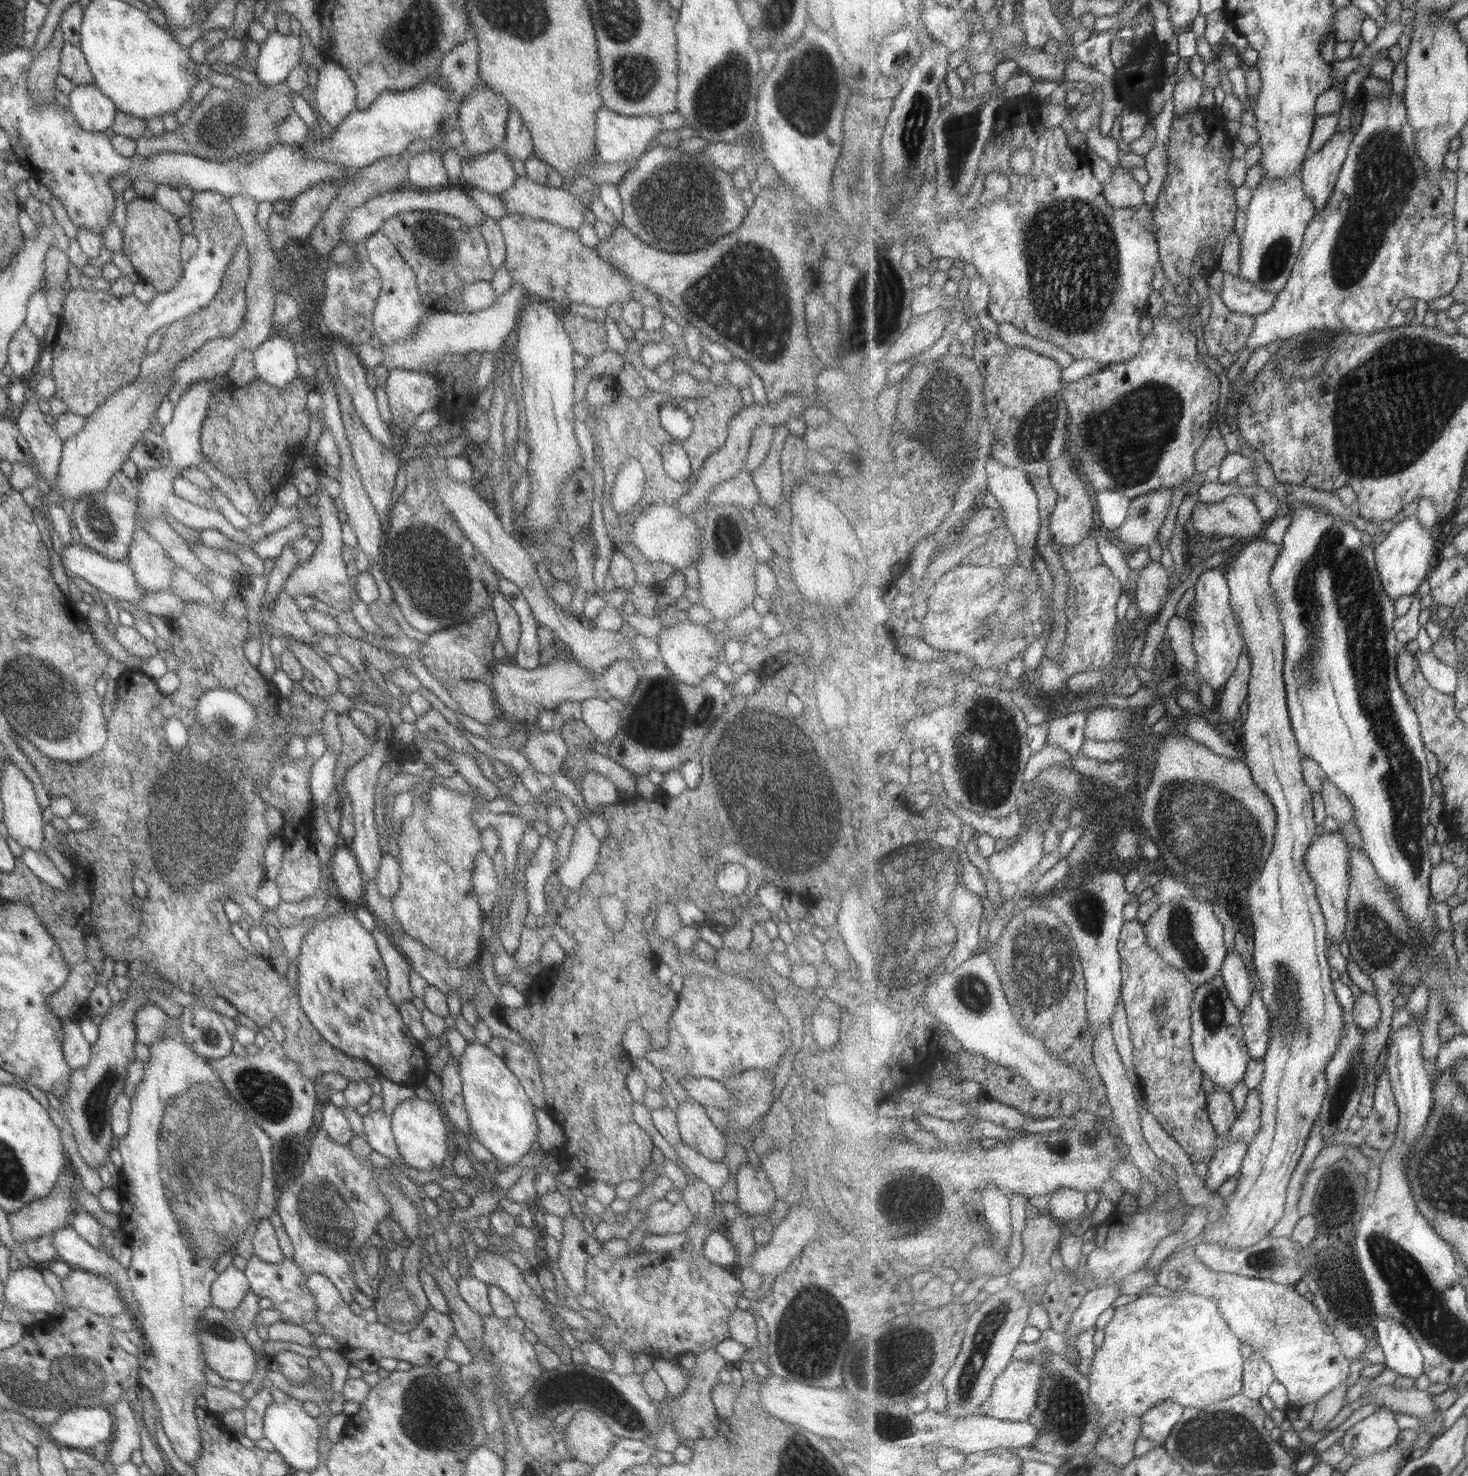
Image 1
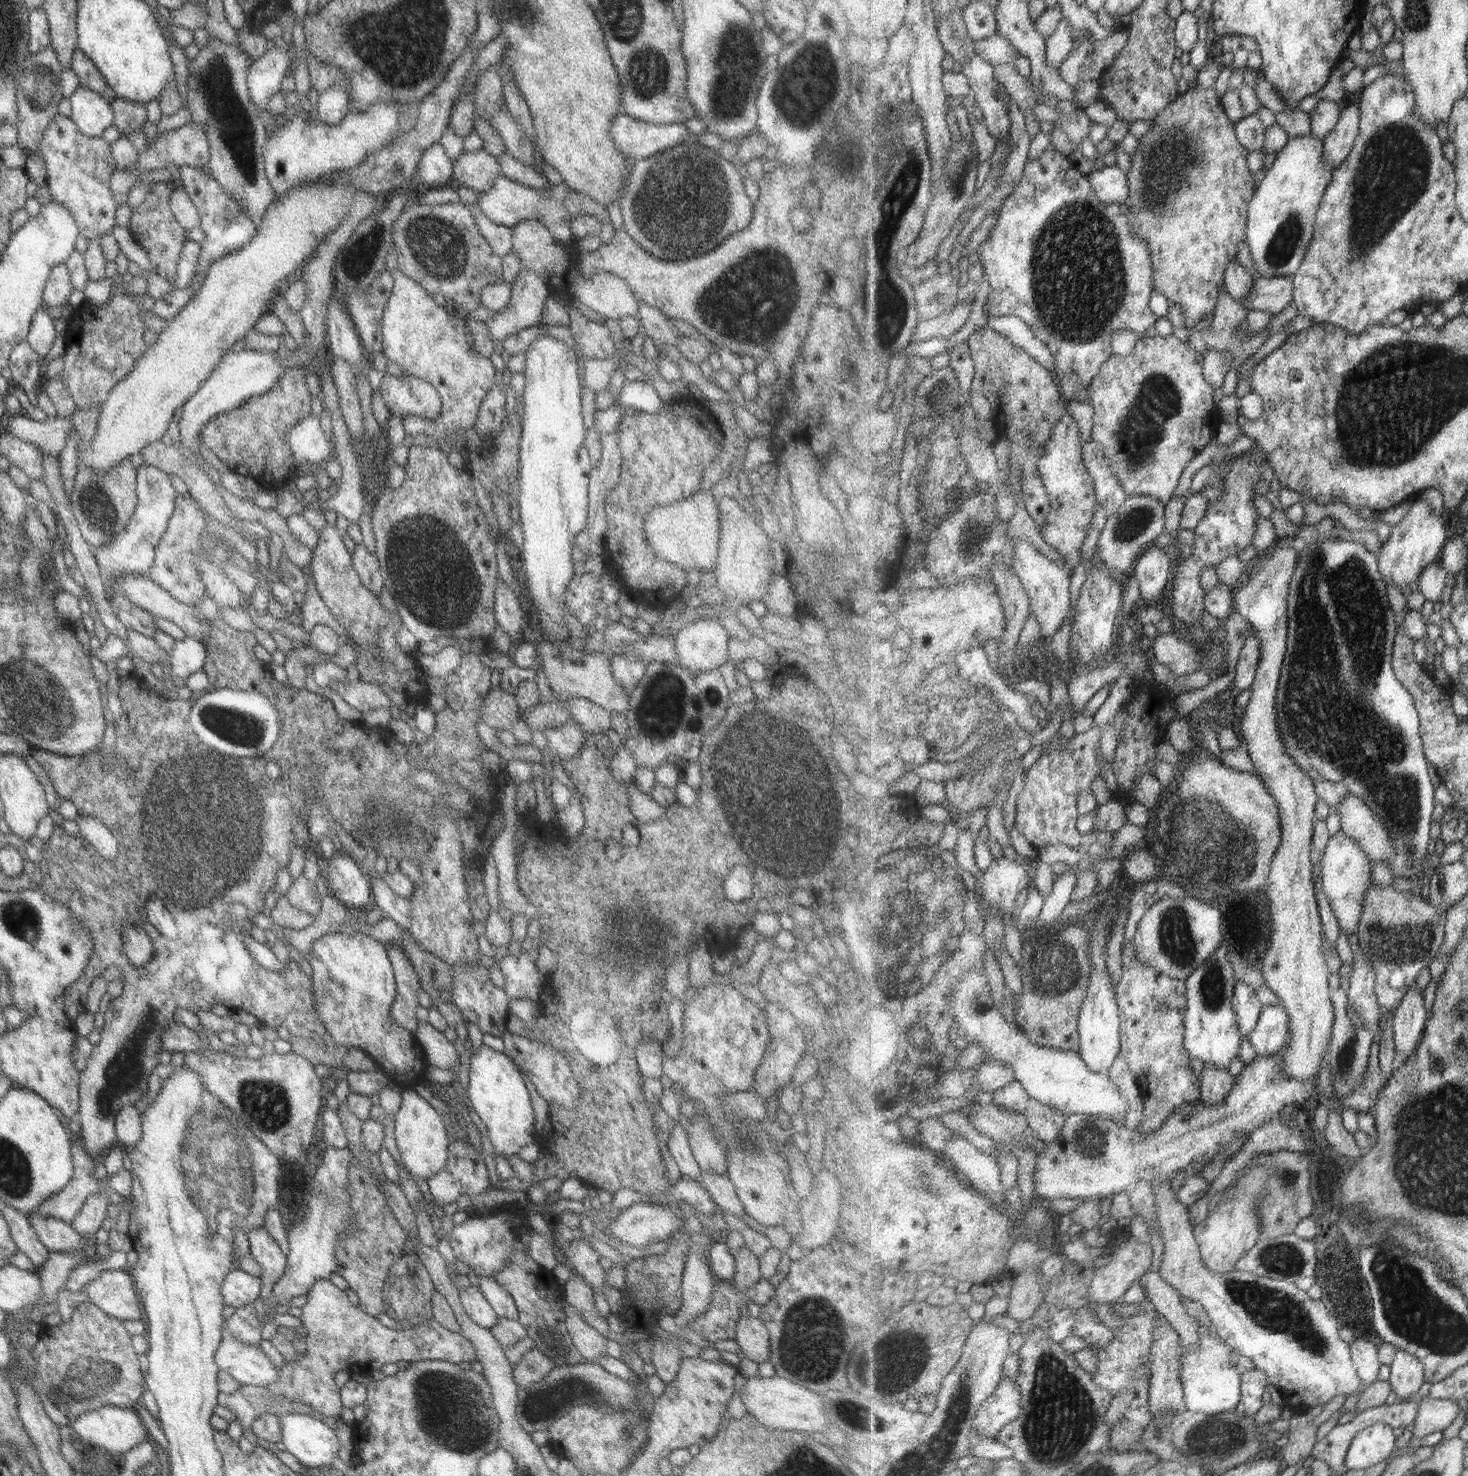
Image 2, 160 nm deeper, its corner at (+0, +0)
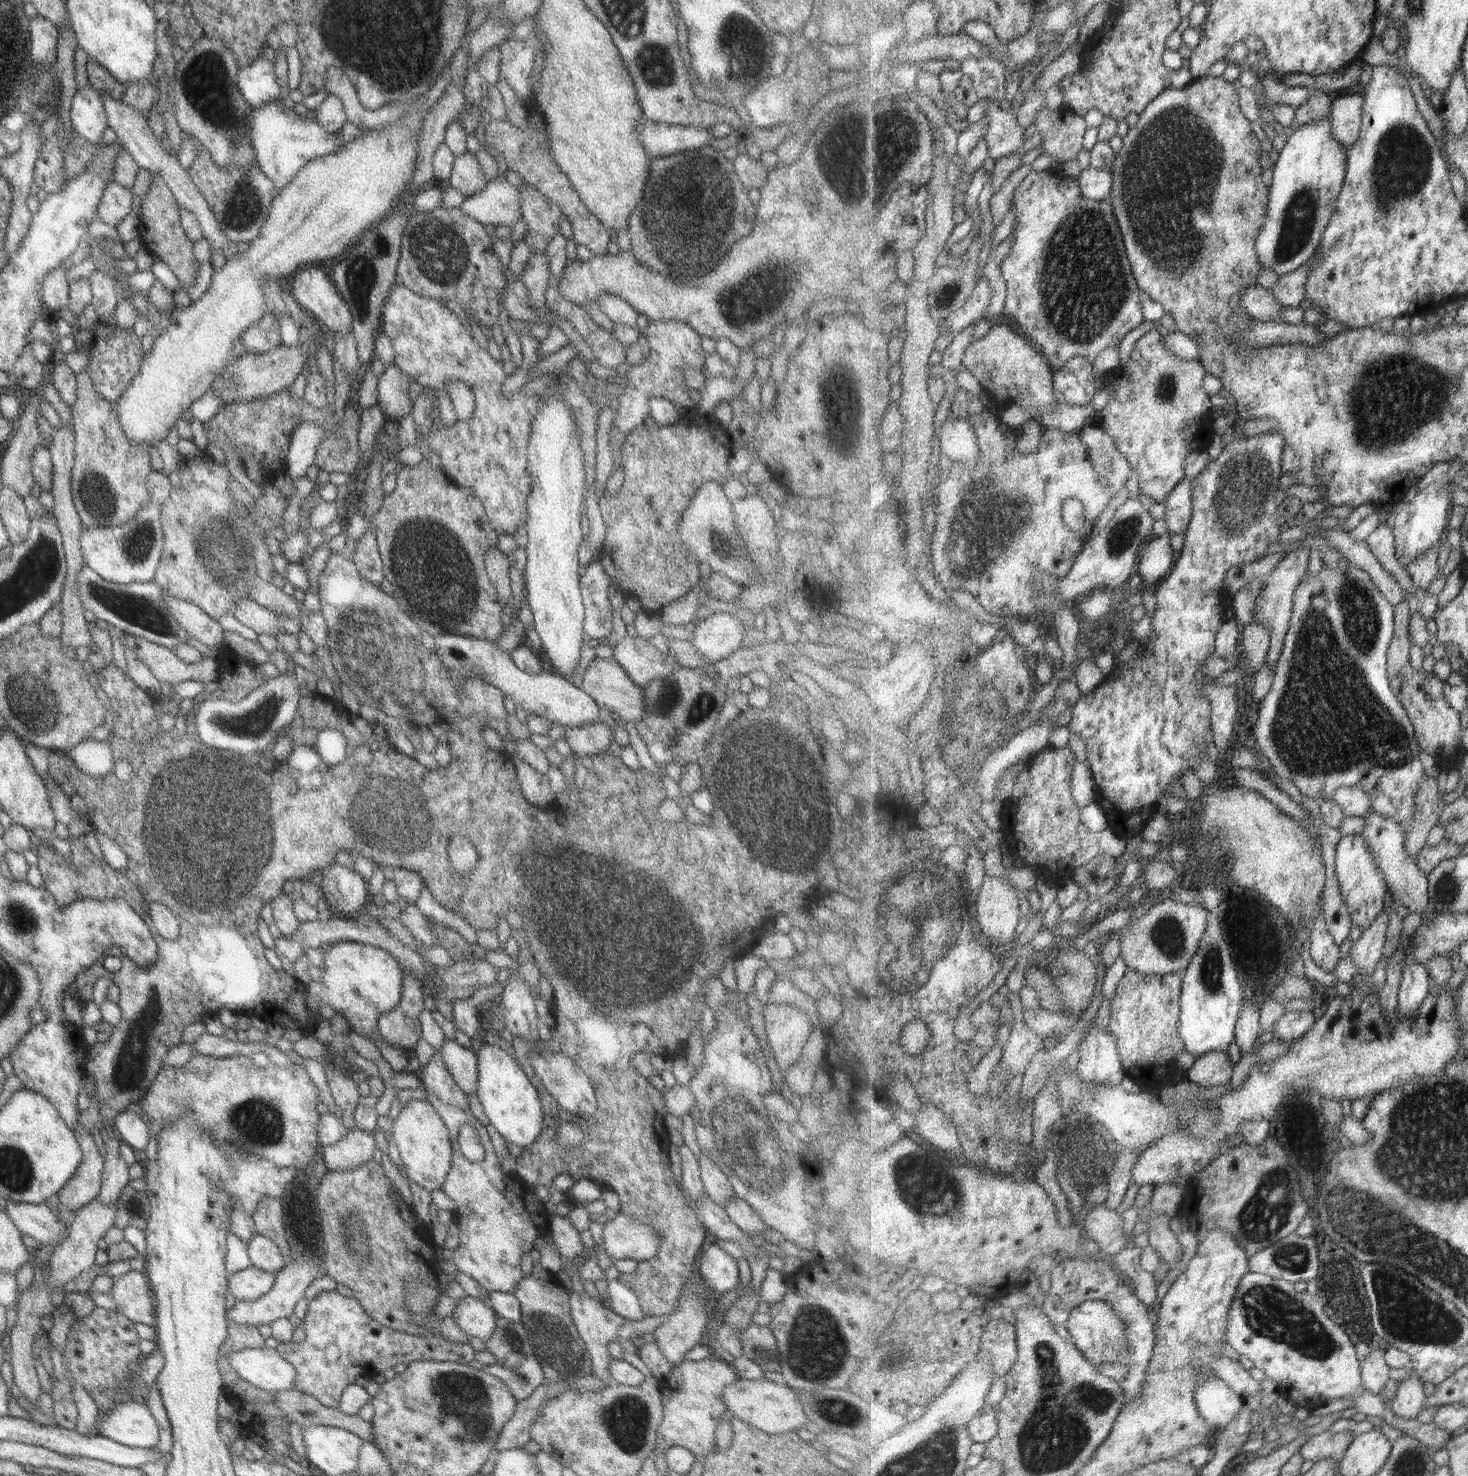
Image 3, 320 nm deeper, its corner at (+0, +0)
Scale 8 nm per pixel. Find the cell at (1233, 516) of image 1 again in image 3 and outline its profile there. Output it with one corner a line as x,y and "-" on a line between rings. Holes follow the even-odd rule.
1185,478
1163,502
1166,506
1164,519
1172,534
1184,534
1191,522
1193,481

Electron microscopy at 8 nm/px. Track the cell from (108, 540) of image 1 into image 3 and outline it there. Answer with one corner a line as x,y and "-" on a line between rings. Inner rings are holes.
81,370
74,375
76,380
75,402
71,409
72,430
74,438
74,458
70,471
70,492
72,503
79,515
83,527
110,527
125,524
148,503
149,494
146,491
147,475
152,467
149,463
150,444
131,444
119,432
119,424
115,416
115,403
103,400
103,397
93,388
89,375

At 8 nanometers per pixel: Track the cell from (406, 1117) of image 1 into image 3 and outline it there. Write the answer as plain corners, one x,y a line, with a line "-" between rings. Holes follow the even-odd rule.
410,1100
392,1120
390,1136
396,1144
408,1183
417,1184
429,1193
439,1189
450,1167
452,1148
446,1126
434,1108
427,1101

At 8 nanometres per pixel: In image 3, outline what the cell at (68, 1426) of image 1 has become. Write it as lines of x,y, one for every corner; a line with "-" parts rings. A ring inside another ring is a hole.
129,1399
100,1416
95,1435
129,1448
151,1449
158,1440
158,1428
145,1404

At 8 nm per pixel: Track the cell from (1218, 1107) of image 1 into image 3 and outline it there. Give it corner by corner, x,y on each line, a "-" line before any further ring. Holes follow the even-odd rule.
1213,1051
1195,1059
1188,1069
1187,1080
1200,1085
1204,1091
1231,1084
1234,1064
1227,1051

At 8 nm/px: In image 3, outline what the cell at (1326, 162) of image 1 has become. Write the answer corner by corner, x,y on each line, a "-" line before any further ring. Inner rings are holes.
1354,93
1337,96
1332,104
1330,121
1336,139
1347,148
1358,142
1362,135
1363,107
1366,96

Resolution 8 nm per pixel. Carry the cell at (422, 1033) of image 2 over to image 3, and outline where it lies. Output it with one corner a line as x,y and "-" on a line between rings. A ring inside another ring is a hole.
443,1040
443,1045
437,1049
437,1053
441,1055
446,1071
461,1092
475,1095
478,1079
476,1054
451,1040

